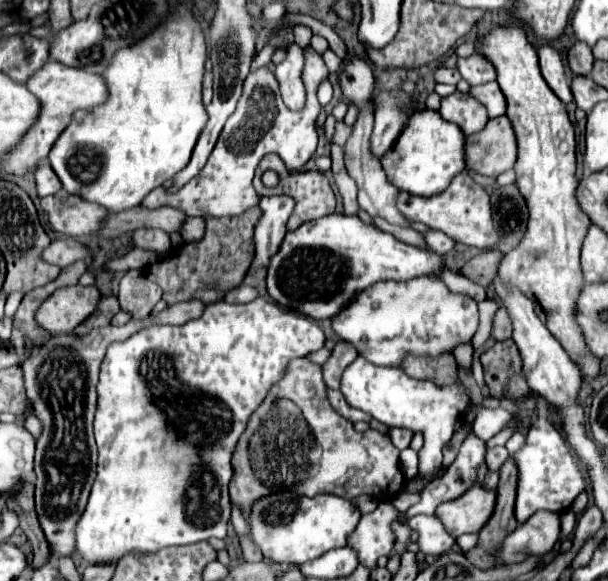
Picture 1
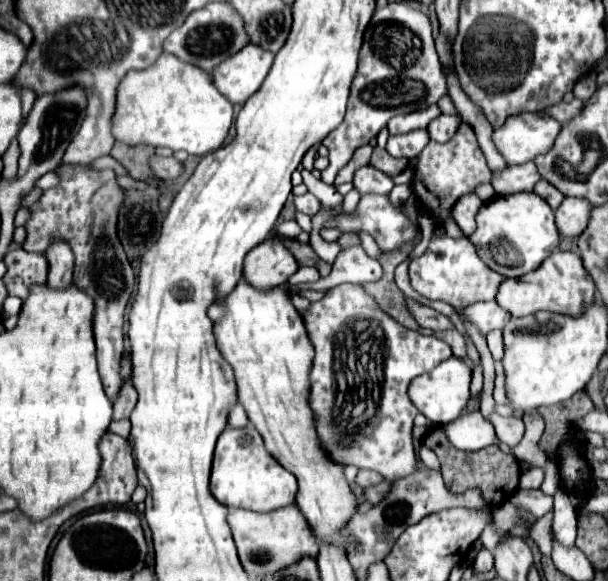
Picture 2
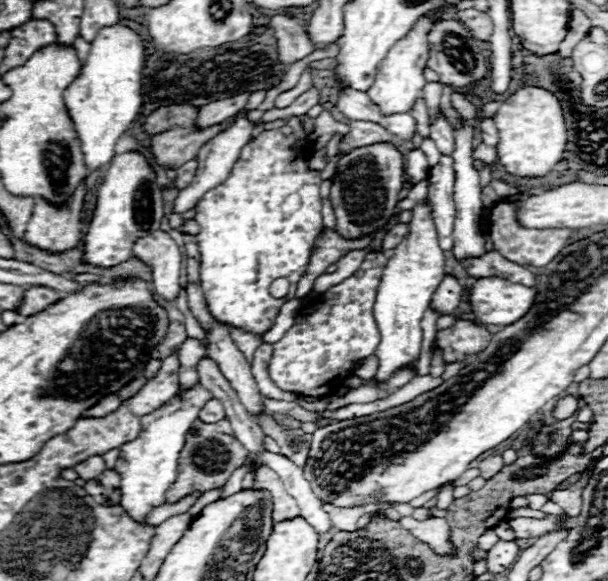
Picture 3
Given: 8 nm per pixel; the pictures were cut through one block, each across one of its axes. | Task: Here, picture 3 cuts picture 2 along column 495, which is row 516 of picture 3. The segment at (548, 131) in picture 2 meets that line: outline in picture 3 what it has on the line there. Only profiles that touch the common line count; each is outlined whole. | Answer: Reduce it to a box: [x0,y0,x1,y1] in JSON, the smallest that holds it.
[116,382,214,522]

